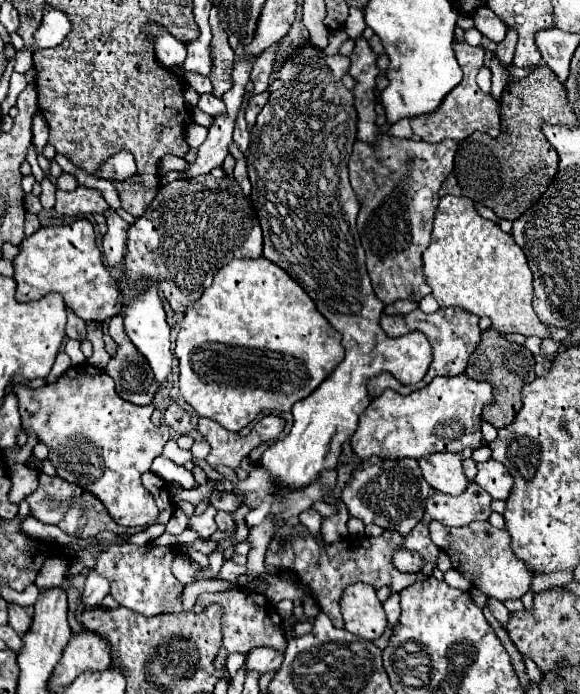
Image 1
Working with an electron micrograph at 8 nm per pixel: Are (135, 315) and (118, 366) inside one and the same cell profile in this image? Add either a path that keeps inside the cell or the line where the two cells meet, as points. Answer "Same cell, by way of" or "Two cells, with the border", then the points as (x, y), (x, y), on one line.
Two cells, with the border (123, 315), (123, 327), (125, 327), (126, 334), (138, 349), (138, 352), (147, 360), (154, 382), (156, 382), (159, 388)

